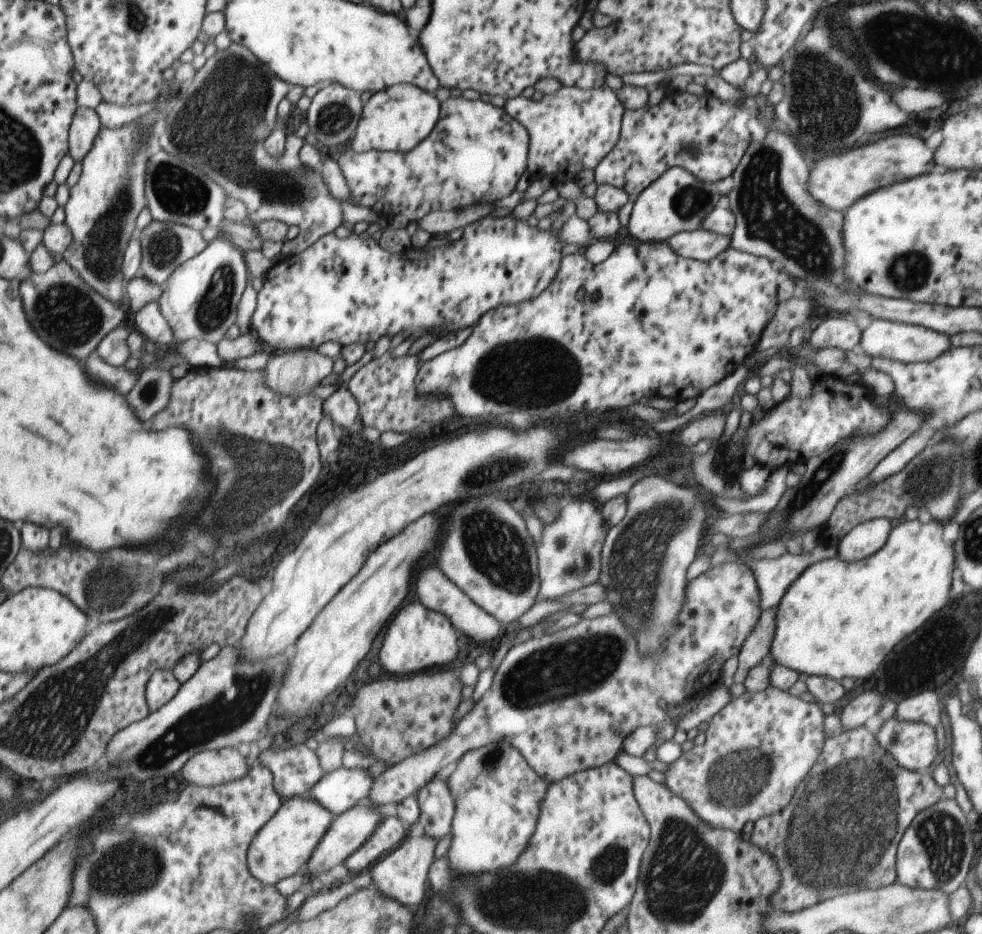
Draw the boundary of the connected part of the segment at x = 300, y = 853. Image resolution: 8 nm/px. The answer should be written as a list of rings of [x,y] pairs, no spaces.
[[[310,796],[285,799],[280,812],[264,826],[250,848],[249,862],[254,876],[268,885],[277,885],[308,868],[316,850],[335,822],[334,812]]]

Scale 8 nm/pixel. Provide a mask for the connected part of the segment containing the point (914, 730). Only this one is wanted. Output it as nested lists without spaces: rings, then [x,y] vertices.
[[[893,715],[875,736],[901,767],[911,771],[928,768],[938,754],[936,732],[923,722],[900,722]]]

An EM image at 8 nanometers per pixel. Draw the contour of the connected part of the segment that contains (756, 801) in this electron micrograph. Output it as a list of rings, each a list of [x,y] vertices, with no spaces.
[[[772,686],[760,692],[746,691],[733,698],[709,720],[704,732],[704,744],[694,745],[683,752],[674,764],[669,764],[663,784],[676,796],[683,797],[695,810],[696,816],[708,826],[742,832],[746,822],[755,822],[786,806],[794,794],[794,786],[798,786],[802,778],[810,774],[824,746],[824,714],[818,703],[806,702]]]

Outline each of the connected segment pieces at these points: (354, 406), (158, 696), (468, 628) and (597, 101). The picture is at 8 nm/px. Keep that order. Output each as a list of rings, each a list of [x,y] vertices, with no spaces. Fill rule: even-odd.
[[[340,386],[330,398],[326,398],[325,416],[332,416],[338,426],[352,428],[360,418],[359,400],[349,387]]]
[[[158,670],[148,684],[148,698],[151,710],[162,710],[178,696],[182,690],[182,682],[176,673],[170,670]]]
[[[426,568],[420,572],[416,584],[416,600],[424,600],[424,604],[428,604],[428,608],[432,610],[438,610],[438,612],[448,612],[448,620],[451,620],[456,628],[460,629],[460,632],[466,632],[466,636],[478,640],[478,642],[488,642],[494,640],[500,634],[501,625],[496,617],[493,617],[491,613],[487,613],[483,608],[480,608],[479,604],[467,595],[467,593],[460,590],[459,585],[455,581],[450,582],[447,576],[444,576],[438,568]]]
[[[605,84],[590,89],[563,86],[538,101],[520,95],[506,99],[502,108],[528,131],[527,169],[533,180],[548,176],[554,185],[576,180],[580,172],[598,167],[619,142],[626,114],[623,101]]]

